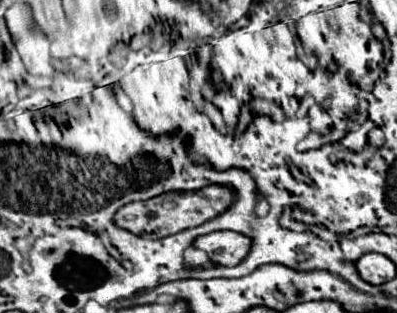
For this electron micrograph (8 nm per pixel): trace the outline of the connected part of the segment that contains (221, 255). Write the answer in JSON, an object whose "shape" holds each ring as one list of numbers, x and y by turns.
{"shape":[[214,231,198,237,194,245,198,249,204,249,214,263,234,267,250,253,252,239,236,231]]}

